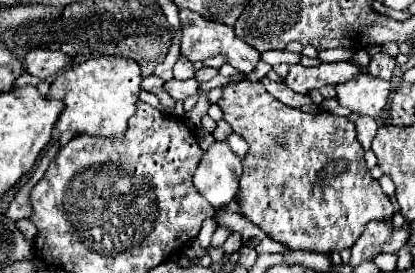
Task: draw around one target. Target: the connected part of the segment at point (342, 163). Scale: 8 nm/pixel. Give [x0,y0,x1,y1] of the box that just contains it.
[217,80,393,254]

